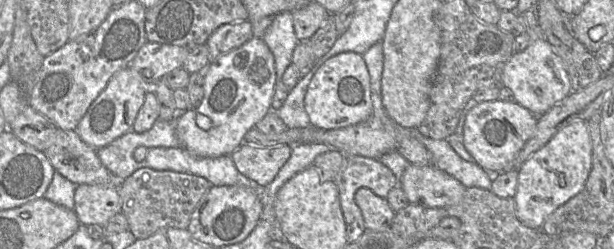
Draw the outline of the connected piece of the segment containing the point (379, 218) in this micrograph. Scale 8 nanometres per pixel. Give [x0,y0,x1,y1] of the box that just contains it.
[355,188,396,230]

